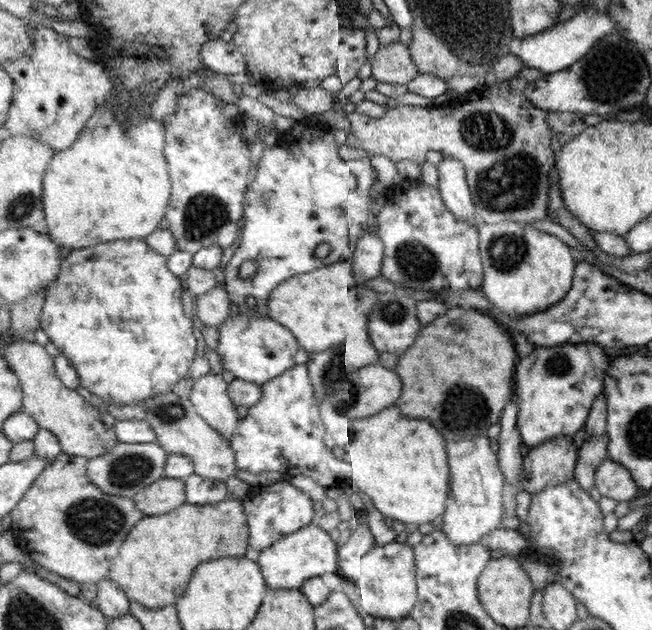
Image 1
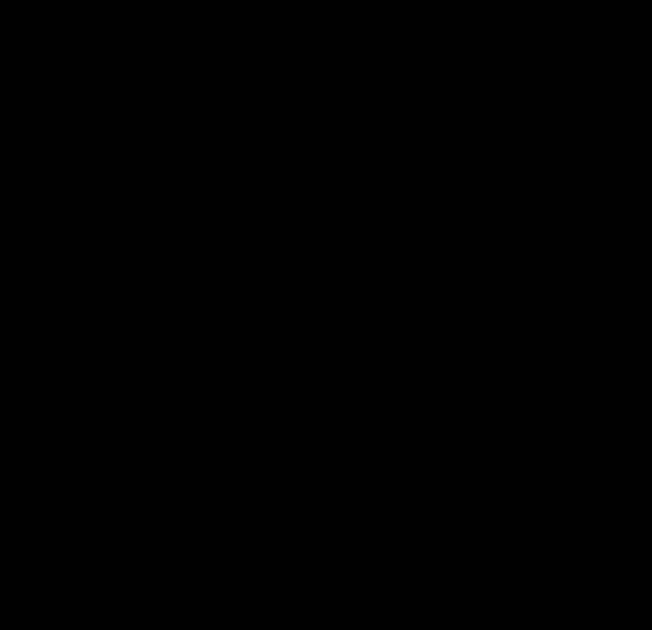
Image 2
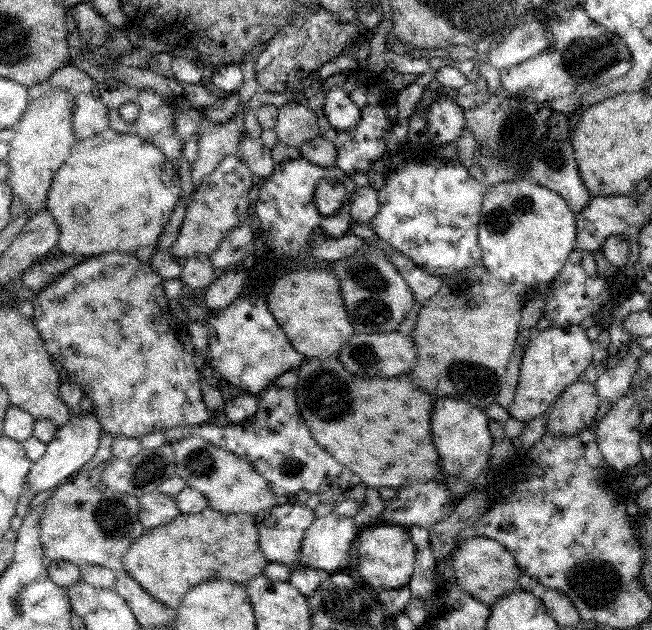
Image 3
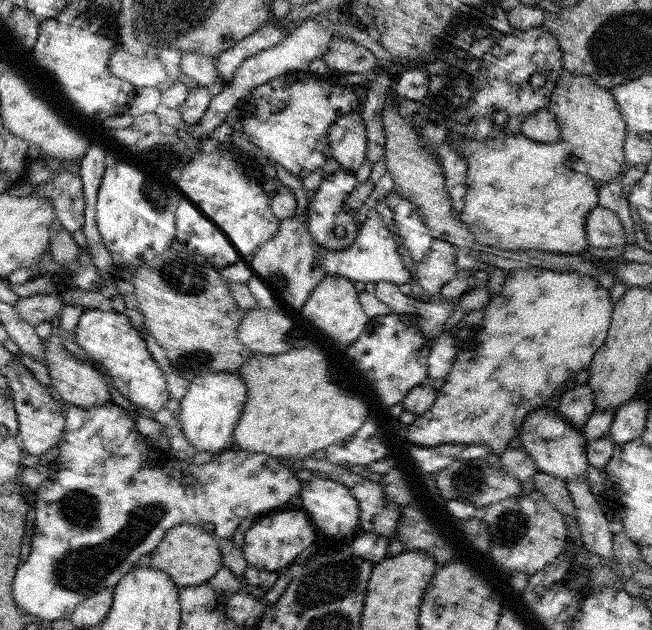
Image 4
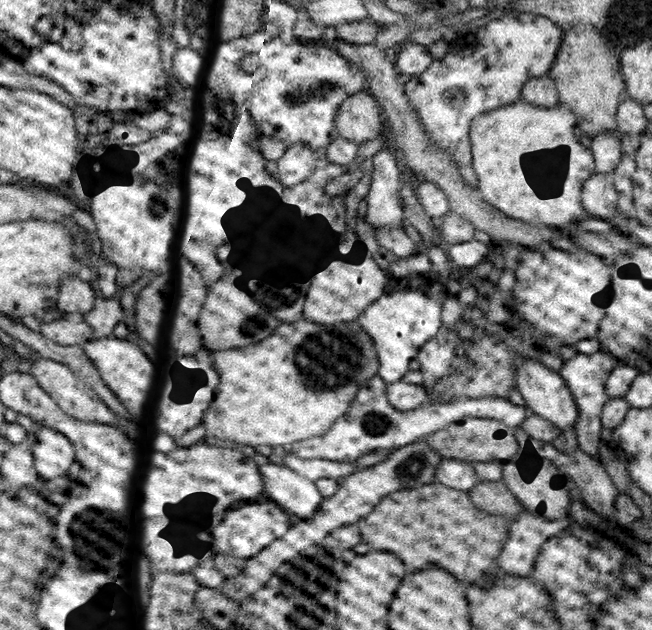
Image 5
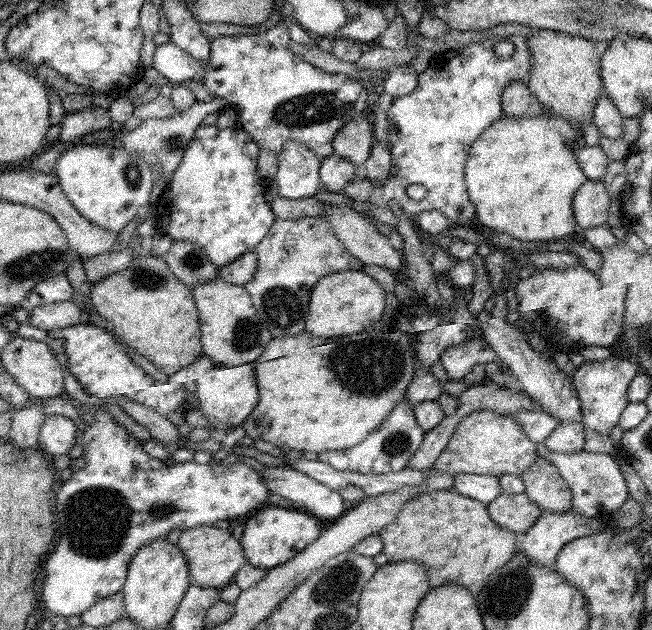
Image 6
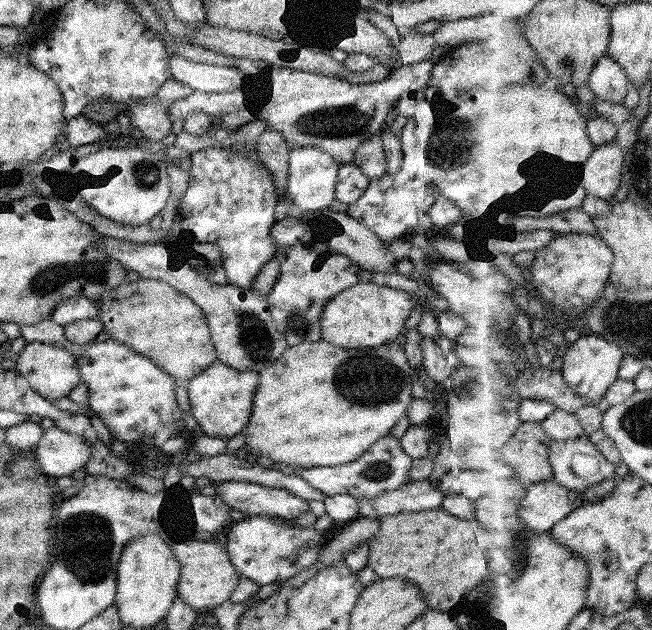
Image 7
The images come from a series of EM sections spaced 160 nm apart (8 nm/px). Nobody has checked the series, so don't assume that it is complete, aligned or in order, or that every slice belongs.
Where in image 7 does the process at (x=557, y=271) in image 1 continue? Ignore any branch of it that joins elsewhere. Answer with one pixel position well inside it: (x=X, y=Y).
(x=129, y=185)

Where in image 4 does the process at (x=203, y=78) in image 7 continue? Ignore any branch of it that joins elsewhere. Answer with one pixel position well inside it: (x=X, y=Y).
(x=142, y=72)

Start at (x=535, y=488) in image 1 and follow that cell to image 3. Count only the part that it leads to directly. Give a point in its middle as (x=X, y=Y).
(x=574, y=410)

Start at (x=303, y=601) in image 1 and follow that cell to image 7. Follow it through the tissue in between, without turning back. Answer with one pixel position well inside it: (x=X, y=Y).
(x=386, y=609)

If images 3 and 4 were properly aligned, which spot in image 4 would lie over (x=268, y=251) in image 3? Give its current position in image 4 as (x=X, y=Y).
(x=360, y=271)

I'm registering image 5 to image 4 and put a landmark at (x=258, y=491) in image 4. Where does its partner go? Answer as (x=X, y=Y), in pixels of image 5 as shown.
(x=230, y=487)

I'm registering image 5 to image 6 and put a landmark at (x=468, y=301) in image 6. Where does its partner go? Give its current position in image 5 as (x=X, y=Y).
(x=472, y=281)

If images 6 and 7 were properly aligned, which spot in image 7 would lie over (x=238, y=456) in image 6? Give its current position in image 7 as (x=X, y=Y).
(x=226, y=477)

